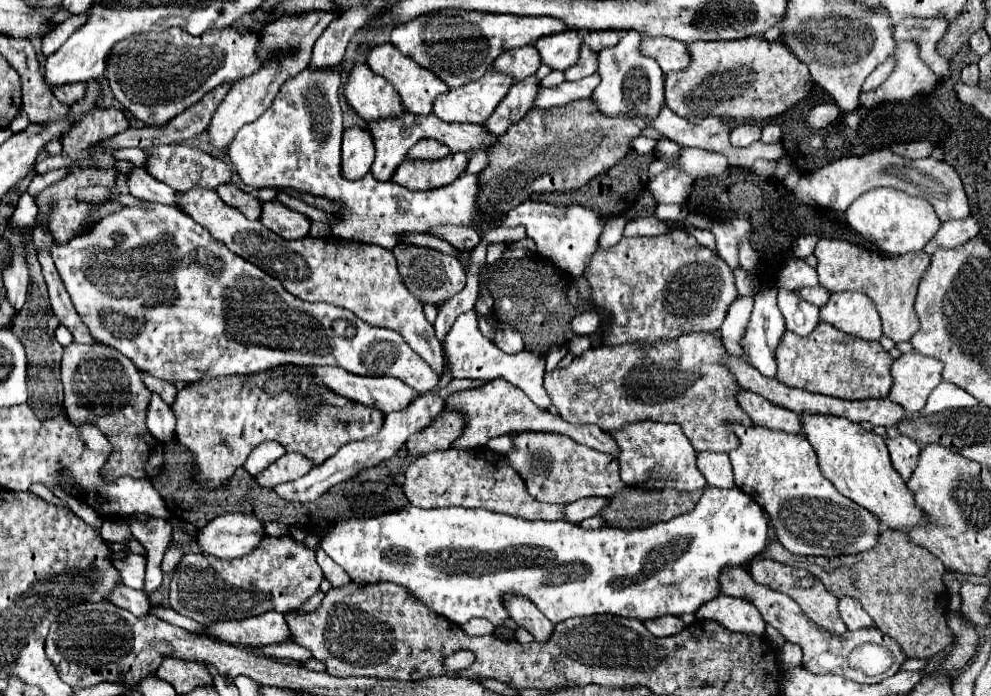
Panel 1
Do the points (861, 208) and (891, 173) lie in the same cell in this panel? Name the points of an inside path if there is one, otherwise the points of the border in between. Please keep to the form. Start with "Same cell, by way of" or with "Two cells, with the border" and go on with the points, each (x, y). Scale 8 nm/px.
Two cells, with the border (844, 212), (848, 210), (848, 207), (860, 195), (872, 189), (891, 187), (892, 189), (899, 189), (929, 201), (930, 205), (936, 210), (941, 222)

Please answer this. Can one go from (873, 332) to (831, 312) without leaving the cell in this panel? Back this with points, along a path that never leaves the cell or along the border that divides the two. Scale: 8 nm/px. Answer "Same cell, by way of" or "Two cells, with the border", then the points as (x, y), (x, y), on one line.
Same cell, by way of (837, 318)

